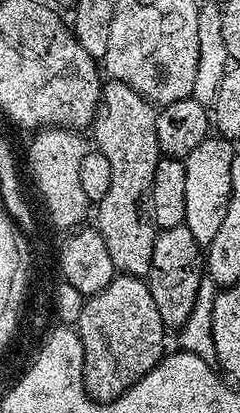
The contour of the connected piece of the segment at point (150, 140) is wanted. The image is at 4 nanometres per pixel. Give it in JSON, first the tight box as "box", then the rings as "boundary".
{"box":[93,81,161,276],"boundary":[[[107,81],[95,111],[94,146],[109,160],[109,193],[97,204],[99,211],[93,220],[101,233],[105,249],[113,259],[116,272],[124,275],[146,276],[151,268],[153,245],[157,228],[149,214],[149,196],[155,170],[161,158],[157,145],[156,108],[137,94],[129,84]]]}

